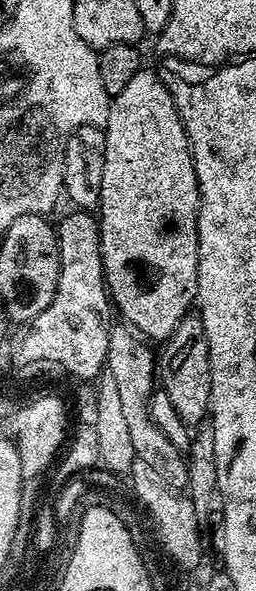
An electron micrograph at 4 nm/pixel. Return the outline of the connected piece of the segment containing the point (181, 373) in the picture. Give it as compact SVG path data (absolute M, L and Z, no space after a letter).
M189 312L174 328L174 332L170 337L163 339L161 350L158 350L158 382L166 392L166 396L170 396L174 408L178 411L178 416L182 416L182 420L190 428L200 425L203 418L209 417L210 407L212 405L212 397L210 396L210 388L212 387L212 377L210 376L210 344L206 344L206 328L202 324L199 313Z

